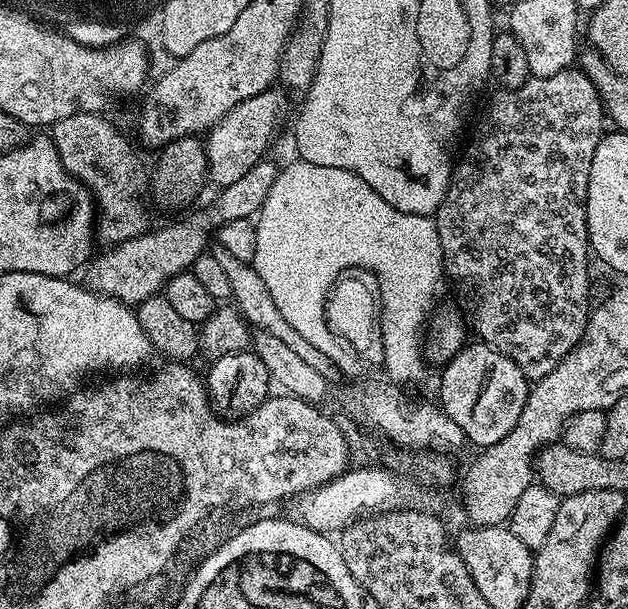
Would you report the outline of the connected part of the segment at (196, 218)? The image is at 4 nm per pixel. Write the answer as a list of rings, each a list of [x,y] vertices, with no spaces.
[[[270,160],[258,162],[248,172],[244,172],[240,180],[221,187],[219,194],[222,195],[211,206],[188,215],[183,222],[174,222],[171,226],[160,227],[159,230],[151,228],[138,238],[103,249],[103,254],[98,259],[95,257],[85,271],[85,281],[89,289],[106,298],[124,302],[131,308],[137,307],[139,302],[155,297],[165,287],[166,282],[172,280],[172,276],[187,273],[193,267],[196,256],[207,253],[208,243],[219,226],[223,226],[228,220],[253,219],[257,215],[278,171],[279,167],[273,166]]]

